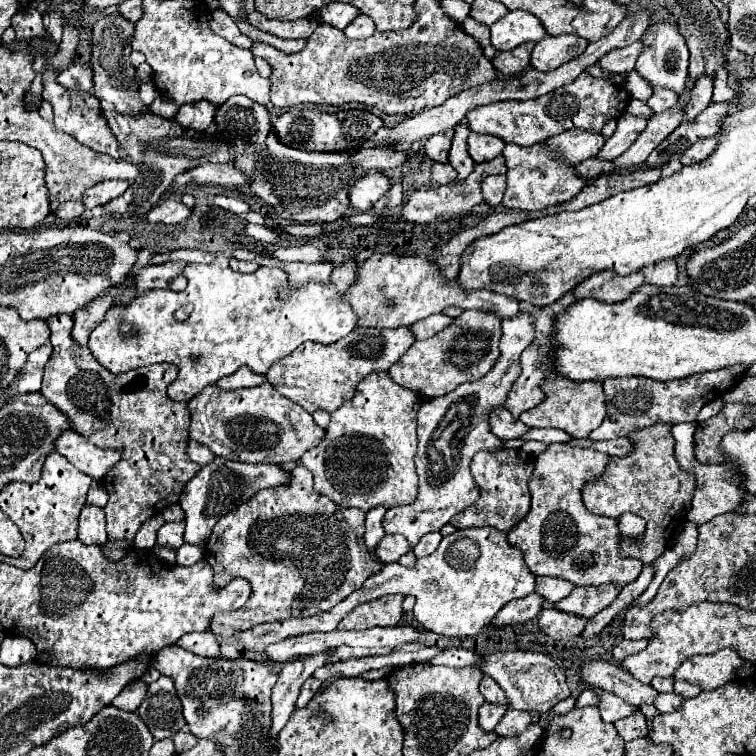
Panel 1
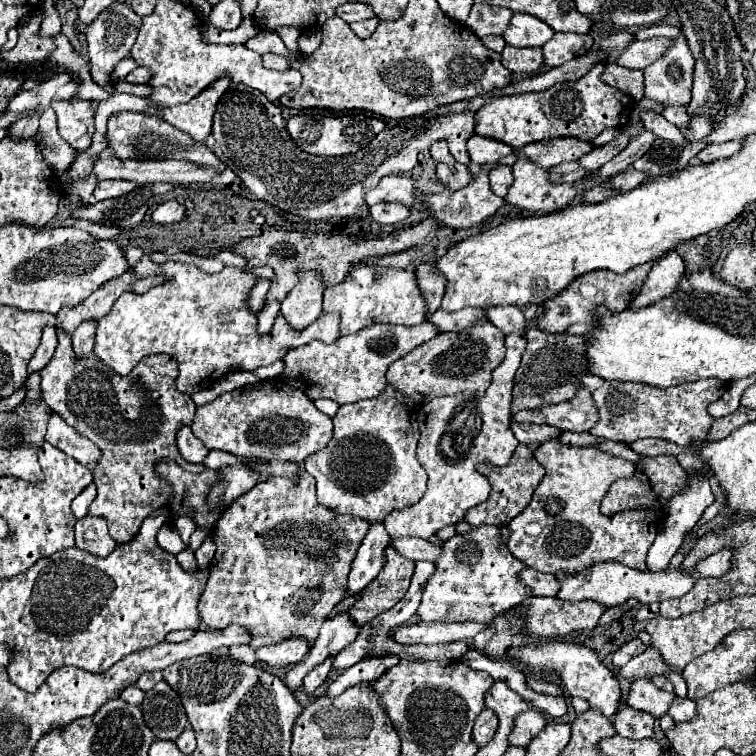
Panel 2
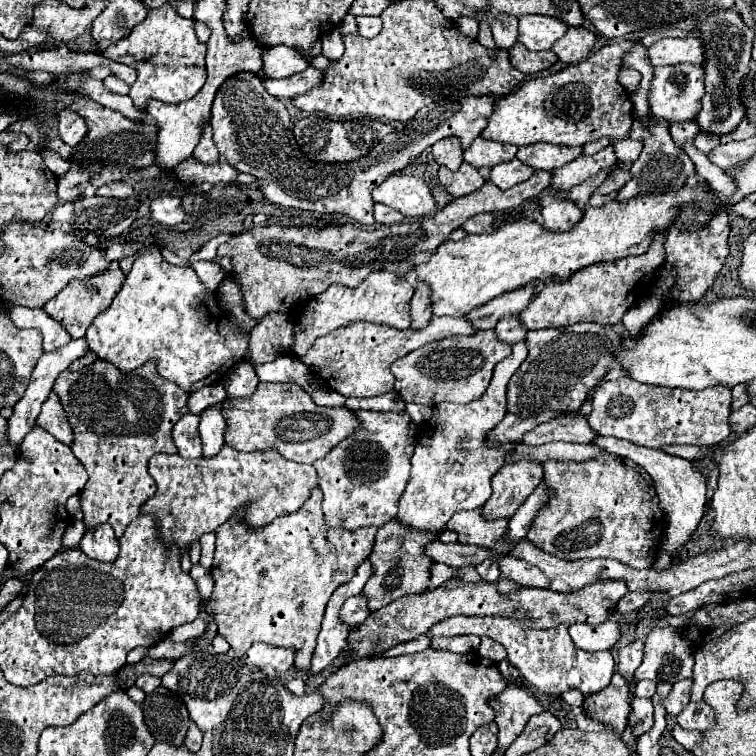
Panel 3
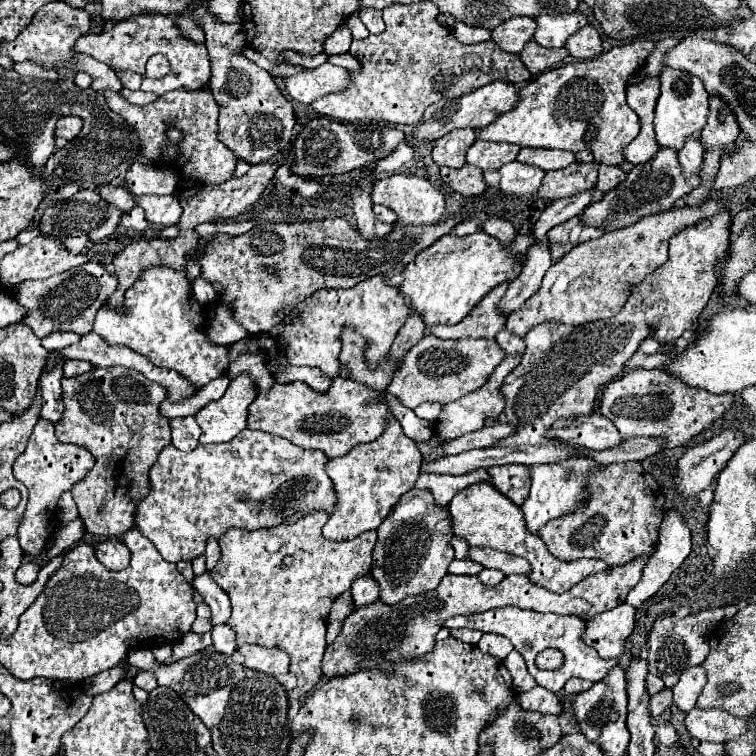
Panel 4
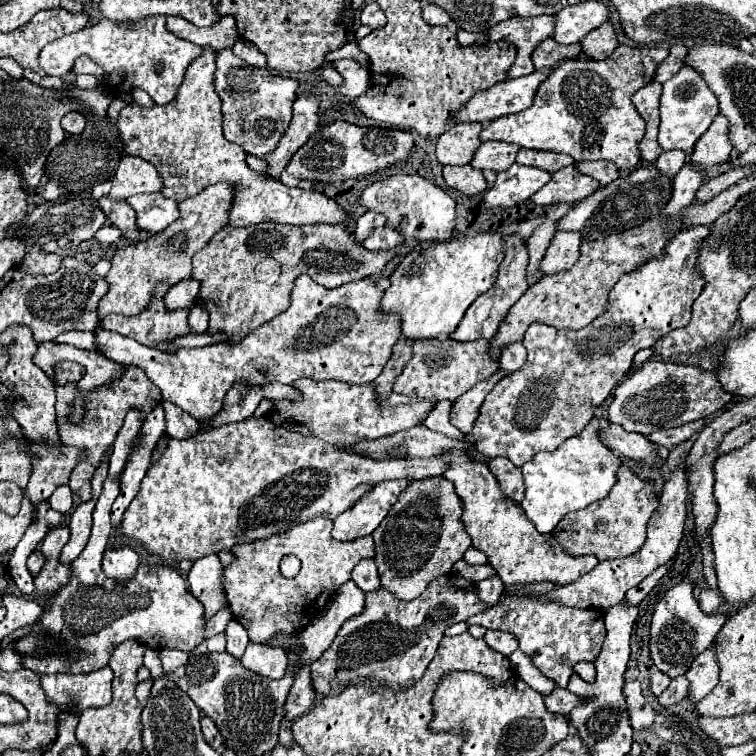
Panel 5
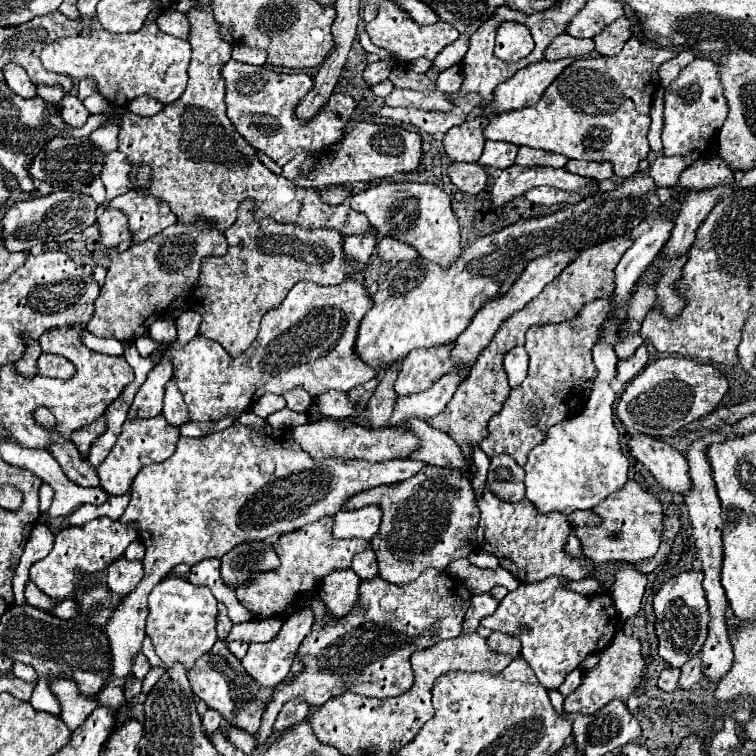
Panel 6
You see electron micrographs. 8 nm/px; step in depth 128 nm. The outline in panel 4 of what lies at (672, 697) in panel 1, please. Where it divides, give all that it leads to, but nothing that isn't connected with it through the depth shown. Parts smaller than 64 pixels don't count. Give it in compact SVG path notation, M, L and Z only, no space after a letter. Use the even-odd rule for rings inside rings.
M692 708L684 718L684 726L698 740L724 744L746 732L748 718L732 716L722 708Z

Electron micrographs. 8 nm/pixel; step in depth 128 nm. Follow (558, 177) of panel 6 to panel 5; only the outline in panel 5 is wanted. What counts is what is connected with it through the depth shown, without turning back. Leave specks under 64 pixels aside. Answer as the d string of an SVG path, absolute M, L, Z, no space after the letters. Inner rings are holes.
M512 164L508 170L496 174L494 188L484 196L486 206L508 208L508 206L522 204L532 194L536 194L548 180L550 180L550 174L540 168Z

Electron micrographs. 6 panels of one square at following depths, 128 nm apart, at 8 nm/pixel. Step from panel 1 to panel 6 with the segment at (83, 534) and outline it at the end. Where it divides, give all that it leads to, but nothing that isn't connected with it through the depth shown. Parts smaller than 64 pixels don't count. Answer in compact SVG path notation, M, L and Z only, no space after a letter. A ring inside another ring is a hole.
M126 558L122 560L114 560L112 566L106 568L106 582L112 588L112 592L126 596L128 592L132 592L138 582L142 580L144 570L140 562L130 562Z

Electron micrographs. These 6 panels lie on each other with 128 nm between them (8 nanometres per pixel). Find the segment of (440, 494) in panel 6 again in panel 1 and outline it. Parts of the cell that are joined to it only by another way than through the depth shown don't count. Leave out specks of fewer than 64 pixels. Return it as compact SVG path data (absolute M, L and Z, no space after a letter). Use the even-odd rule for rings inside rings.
M402 594L382 596L370 600L368 604L356 606L344 620L340 620L338 630L366 630L374 626L396 626L402 618Z

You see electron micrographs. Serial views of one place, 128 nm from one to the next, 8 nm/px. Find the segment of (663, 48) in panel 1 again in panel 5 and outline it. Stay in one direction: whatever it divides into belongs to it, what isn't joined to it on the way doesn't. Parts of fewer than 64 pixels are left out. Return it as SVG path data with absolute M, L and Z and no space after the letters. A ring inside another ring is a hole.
M684 66L678 74L674 74L668 82L664 82L664 92L660 96L660 128L658 128L658 144L662 150L682 150L690 154L694 150L696 140L708 130L714 116L720 112L716 96L710 92L702 76Z

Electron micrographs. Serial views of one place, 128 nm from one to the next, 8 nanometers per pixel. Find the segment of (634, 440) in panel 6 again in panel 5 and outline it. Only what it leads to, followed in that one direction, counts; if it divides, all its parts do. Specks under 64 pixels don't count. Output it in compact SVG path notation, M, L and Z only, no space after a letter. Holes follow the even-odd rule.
M608 422L604 428L600 428L600 440L604 440L604 444L608 444L608 448L612 448L612 452L618 456L624 454L626 458L642 460L646 464L654 464L660 458L658 450L652 448L654 444L648 444L648 438L636 432L626 432L620 428L620 424Z

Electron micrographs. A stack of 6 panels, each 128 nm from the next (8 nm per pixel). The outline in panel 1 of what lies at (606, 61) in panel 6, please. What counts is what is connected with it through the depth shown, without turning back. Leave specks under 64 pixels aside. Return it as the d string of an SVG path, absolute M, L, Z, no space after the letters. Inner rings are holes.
M582 72L576 78L576 82L556 88L550 94L538 96L536 100L526 100L526 102L506 100L506 102L486 104L468 112L466 118L468 118L468 128L472 132L492 134L502 138L504 142L514 142L518 146L532 146L570 128L600 132L608 120L624 114L628 102L630 96L622 86L616 86L610 80L592 78L588 72Z

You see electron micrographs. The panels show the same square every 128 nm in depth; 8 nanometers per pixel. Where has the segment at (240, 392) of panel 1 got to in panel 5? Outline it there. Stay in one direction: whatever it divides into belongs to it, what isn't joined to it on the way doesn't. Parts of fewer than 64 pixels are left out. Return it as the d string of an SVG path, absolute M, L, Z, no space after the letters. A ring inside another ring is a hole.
M296 380L292 386L302 394L300 402L292 400L272 400L272 410L268 420L272 424L288 428L290 432L300 432L304 436L316 436L328 440L332 446L354 446L362 440L376 440L382 436L396 434L400 430L422 424L428 412L436 402L426 402L410 396L392 392L388 398L380 400L374 394L374 384L346 384L340 380L314 382L314 380Z

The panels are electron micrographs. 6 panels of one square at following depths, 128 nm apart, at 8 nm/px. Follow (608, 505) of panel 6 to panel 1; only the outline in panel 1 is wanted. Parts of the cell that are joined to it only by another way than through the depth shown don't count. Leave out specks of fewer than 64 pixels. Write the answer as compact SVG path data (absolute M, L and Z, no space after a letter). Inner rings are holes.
M550 444L544 454L536 456L534 474L528 482L528 490L532 496L530 512L508 532L508 542L522 550L524 560L534 576L556 576L572 582L574 586L590 586L590 584L620 584L622 588L634 582L642 572L642 562L636 558L620 556L620 540L634 538L638 540L644 534L644 520L634 514L624 514L618 520L600 518L586 510L582 502L582 488L586 482L598 478L606 468L608 456L596 450L572 448L568 444Z

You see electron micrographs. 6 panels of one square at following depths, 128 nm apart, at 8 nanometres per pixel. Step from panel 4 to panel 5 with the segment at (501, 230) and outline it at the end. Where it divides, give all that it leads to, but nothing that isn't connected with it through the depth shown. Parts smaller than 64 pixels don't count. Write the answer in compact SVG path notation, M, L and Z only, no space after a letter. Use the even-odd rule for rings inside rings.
M508 234L502 236L504 240L504 258L510 262L502 262L500 264L500 272L498 272L498 280L496 284L484 292L484 296L476 298L476 304L472 304L460 324L460 328L456 328L456 332L452 332L452 340L460 340L460 342L468 342L468 340L480 340L480 338L494 338L494 334L498 332L500 322L506 318L508 310L516 304L516 300L526 292L528 284L526 284L526 264L528 264L528 250L524 246L524 240L520 234Z

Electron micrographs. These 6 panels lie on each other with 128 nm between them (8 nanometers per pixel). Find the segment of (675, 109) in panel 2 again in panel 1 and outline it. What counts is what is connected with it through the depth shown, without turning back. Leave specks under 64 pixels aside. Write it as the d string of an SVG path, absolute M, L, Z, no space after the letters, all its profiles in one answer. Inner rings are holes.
M652 88L652 96L646 100L646 104L654 110L654 112L662 112L668 110L676 104L676 92L672 92L670 88Z

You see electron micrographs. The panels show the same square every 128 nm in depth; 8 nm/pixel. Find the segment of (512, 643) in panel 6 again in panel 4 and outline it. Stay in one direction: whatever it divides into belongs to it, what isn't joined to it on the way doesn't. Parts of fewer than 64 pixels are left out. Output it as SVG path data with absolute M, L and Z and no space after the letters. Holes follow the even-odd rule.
M484 634L476 646L480 648L480 652L488 652L490 656L496 656L500 660L506 658L514 650L512 644L504 636L498 636L498 634Z

